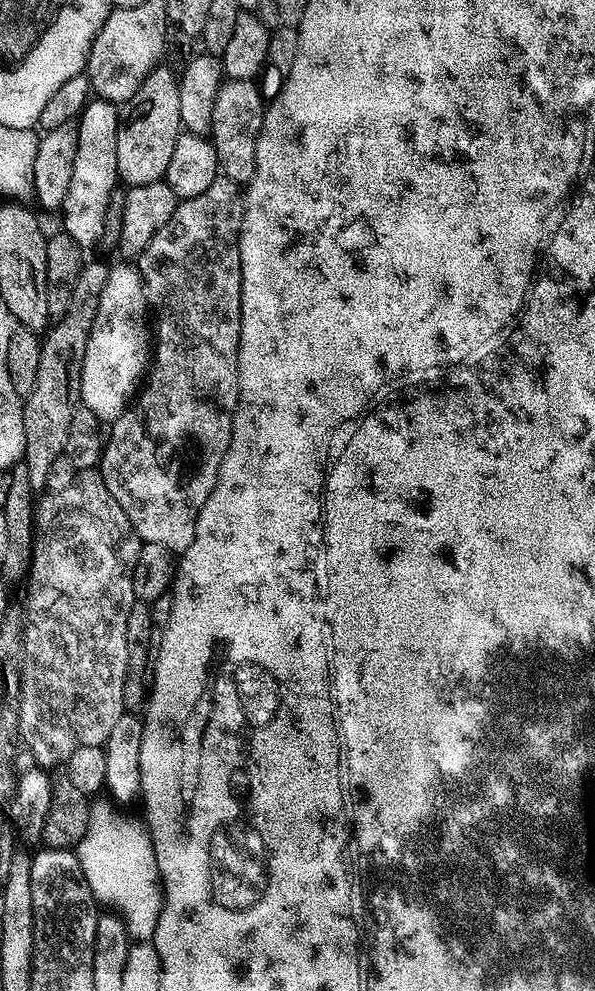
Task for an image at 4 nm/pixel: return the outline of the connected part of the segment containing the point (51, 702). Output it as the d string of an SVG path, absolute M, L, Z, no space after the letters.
M80 470L80 471L77 471L77 474L76 474L76 477L75 477L75 478L74 478L74 482L70 482L70 486L66 486L66 490L58 490L58 491L57 491L57 492L48 492L48 493L47 493L47 494L44 494L44 495L41 495L41 496L40 496L40 497L39 497L39 500L38 500L38 503L37 503L37 504L36 504L36 505L35 505L35 508L34 508L34 539L33 539L33 542L32 542L32 547L31 547L31 563L30 563L30 572L31 572L31 570L32 570L32 574L31 574L31 575L30 575L30 576L29 576L29 578L28 578L28 580L29 580L29 582L28 582L28 612L27 612L27 608L26 608L26 623L25 623L25 624L24 624L24 625L23 625L23 628L22 628L22 639L23 639L23 641L24 641L24 650L23 650L23 653L22 653L22 663L21 663L21 666L20 666L20 737L19 737L19 739L20 739L20 740L21 740L21 741L22 741L22 744L23 744L23 742L24 742L24 744L25 744L25 746L26 746L26 747L28 747L28 752L29 752L29 754L30 754L30 755L32 755L32 761L31 761L31 763L32 763L32 764L33 764L33 765L36 765L36 766L39 766L39 767L40 767L40 768L41 768L41 769L44 769L44 770L53 770L53 769L52 769L52 768L56 768L56 767L58 767L58 766L59 766L59 764L60 764L60 767L61 767L61 766L64 766L64 765L67 765L67 762L68 762L68 759L69 759L69 758L70 758L70 754L74 754L74 750L78 750L78 749L79 749L79 748L81 748L81 747L82 747L82 746L103 746L103 745L104 745L104 744L105 744L105 743L106 743L106 742L107 742L107 741L108 741L108 739L109 739L109 738L110 738L110 730L111 730L111 728L112 728L112 727L113 727L113 726L114 726L114 725L115 725L115 723L117 723L117 722L118 722L118 718L122 718L122 717L123 717L123 716L124 716L124 715L126 715L126 709L125 709L125 706L124 706L124 703L123 703L123 702L122 702L122 686L123 686L123 685L124 685L124 683L125 683L125 682L126 682L126 670L127 670L127 669L128 669L128 643L127 643L127 642L126 642L126 618L130 618L130 610L131 610L131 609L132 609L132 606L133 606L133 604L135 604L135 603L137 603L137 598L136 598L136 595L135 595L135 594L134 594L134 582L133 582L133 581L132 581L132 575L133 575L133 574L134 574L134 566L135 566L135 565L136 565L136 563L137 563L137 562L138 562L138 554L139 554L139 553L140 553L140 545L141 545L141 543L142 543L142 541L141 541L141 539L140 539L140 537L139 537L139 536L137 536L137 534L136 534L136 531L134 531L134 530L133 530L133 529L132 529L132 523L131 523L131 522L130 522L130 518L126 518L126 510L122 510L122 506L118 506L118 502L114 502L114 498L110 498L110 492L109 492L109 491L108 491L108 490L106 490L106 486L105 486L105 485L104 485L104 483L103 483L103 482L102 482L102 478L101 478L101 477L100 477L100 474L99 474L99 471L96 471L96 470Z

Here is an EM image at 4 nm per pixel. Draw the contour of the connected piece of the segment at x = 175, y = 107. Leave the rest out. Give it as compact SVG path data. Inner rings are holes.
M157 66L148 75L146 82L142 82L142 86L138 86L138 94L134 94L134 98L128 100L122 112L123 119L116 131L116 174L125 185L134 188L164 180L166 166L170 166L170 157L174 155L174 146L182 131L180 123L182 113L178 98L180 82L175 71L172 73L170 69L164 67Z

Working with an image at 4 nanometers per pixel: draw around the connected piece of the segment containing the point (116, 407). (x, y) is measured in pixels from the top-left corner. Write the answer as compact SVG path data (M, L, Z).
M131 263L112 264L108 281L102 289L102 298L98 298L98 314L94 314L94 326L86 342L86 358L82 358L82 378L80 379L80 399L83 407L94 410L102 422L111 422L124 413L130 401L135 397L150 367L150 324L144 321L146 297L144 283L139 271Z

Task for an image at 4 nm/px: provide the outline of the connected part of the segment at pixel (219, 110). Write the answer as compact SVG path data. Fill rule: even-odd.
M229 80L220 85L218 98L214 102L214 118L210 139L218 154L222 175L241 186L254 178L258 158L258 138L264 121L266 100L260 97L257 85L250 80Z

